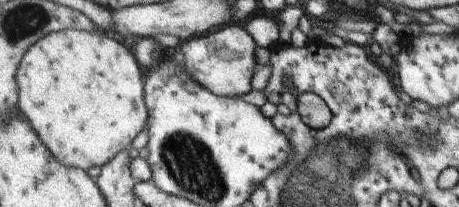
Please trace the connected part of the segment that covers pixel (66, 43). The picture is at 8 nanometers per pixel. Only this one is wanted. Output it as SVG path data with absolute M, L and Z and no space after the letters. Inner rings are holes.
M65 29L49 33L26 52L18 69L19 114L37 130L42 141L62 165L82 168L101 167L128 150L149 123L149 106L144 99L142 69L122 43L103 31Z

